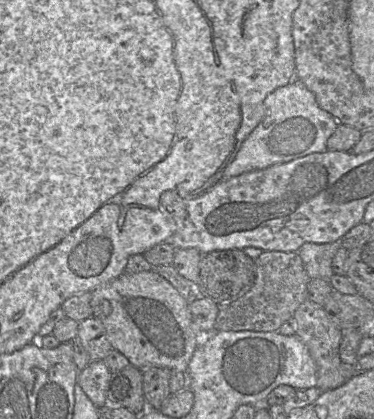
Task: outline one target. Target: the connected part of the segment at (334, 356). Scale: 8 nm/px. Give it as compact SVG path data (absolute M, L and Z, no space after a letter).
M305 300L294 312L295 335L306 345L316 364L317 384L322 391L335 389L349 381L358 372L357 365L348 365L341 361L339 347L342 340L342 330L337 327L323 306Z

